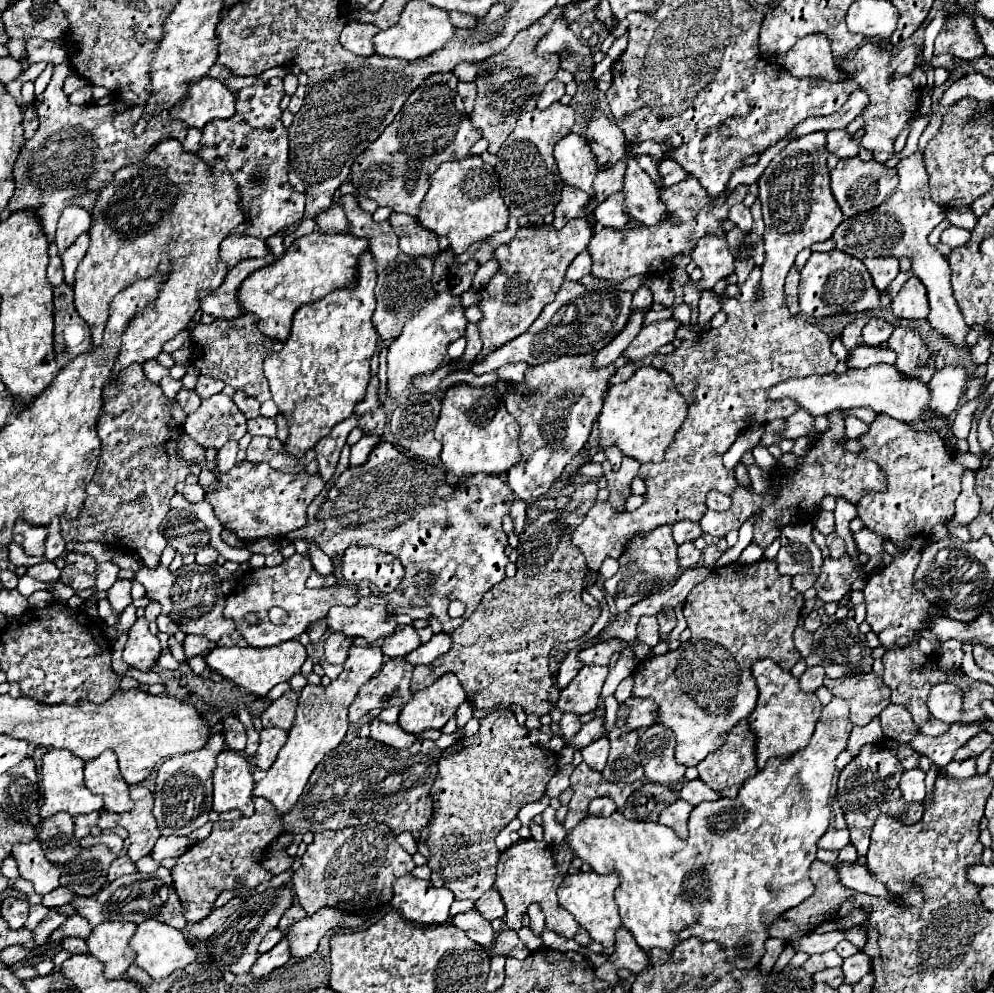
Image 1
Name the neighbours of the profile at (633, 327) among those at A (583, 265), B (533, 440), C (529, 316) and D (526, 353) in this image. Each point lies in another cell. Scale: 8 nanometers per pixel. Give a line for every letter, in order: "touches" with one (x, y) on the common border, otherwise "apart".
A: apart
B: touches (598, 367)
C: apart
D: touches (617, 334)

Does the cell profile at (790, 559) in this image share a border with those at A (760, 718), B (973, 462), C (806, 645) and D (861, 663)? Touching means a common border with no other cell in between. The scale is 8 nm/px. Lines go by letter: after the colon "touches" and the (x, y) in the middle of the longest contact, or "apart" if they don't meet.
A: apart
B: apart
C: apart
D: apart

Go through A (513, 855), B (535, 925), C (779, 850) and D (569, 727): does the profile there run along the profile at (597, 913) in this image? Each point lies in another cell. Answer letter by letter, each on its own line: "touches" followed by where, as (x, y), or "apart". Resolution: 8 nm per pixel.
A: touches (565, 908)
B: apart
C: touches (613, 892)
D: apart

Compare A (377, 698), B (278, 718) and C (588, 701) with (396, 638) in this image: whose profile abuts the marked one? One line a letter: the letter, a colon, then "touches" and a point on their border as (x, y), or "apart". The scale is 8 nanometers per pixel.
A: touches (396, 656)
B: apart
C: apart

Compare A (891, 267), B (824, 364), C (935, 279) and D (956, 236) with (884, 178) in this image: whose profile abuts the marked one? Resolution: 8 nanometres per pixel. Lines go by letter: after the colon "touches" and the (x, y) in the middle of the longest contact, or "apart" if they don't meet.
A: apart
B: touches (834, 197)
C: touches (882, 201)
D: apart

